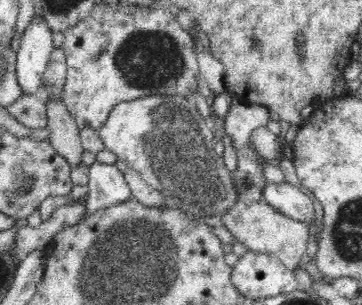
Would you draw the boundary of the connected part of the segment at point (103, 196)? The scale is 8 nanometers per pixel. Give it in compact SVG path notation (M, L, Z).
M94 161L89 169L90 181L87 185L88 193L85 194L84 217L103 210L104 207L116 206L132 199L133 193L115 164L104 165L100 161Z

